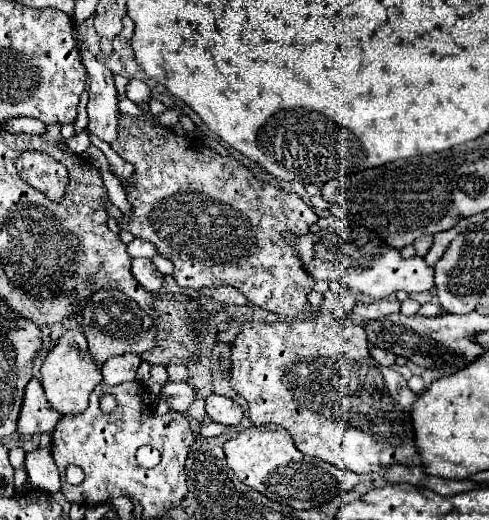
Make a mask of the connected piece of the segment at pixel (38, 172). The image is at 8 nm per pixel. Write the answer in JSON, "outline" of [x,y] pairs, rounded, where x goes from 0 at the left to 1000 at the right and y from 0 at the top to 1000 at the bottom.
{"outline":[[[49,292],[33,308],[33,323],[49,350],[90,369],[102,385],[127,381],[139,354],[139,327],[127,312],[86,292]]]}

